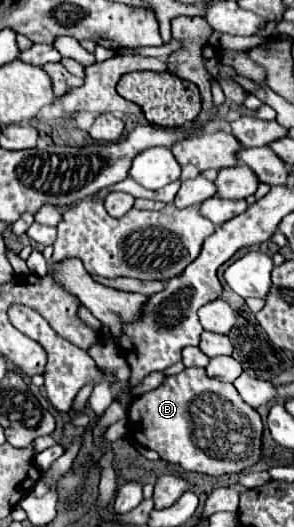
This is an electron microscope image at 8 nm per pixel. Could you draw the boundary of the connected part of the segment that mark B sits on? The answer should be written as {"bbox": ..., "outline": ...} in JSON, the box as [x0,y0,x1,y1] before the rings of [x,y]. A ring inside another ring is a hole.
{"bbox":[128,368,262,476],"outline":[[[186,368],[176,376],[168,376],[158,388],[134,398],[128,408],[128,422],[130,434],[136,442],[150,450],[156,450],[162,460],[180,464],[184,470],[210,476],[222,476],[232,472],[238,474],[262,460],[260,414],[240,400],[234,384],[224,384],[220,380],[208,378],[204,368]]]}

